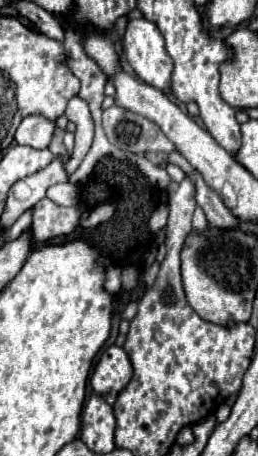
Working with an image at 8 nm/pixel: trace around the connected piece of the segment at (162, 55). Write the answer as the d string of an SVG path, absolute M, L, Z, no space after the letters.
M143 17L131 19L125 29L123 49L129 65L143 83L163 91L165 95L171 93L169 85L173 61L165 51L163 35L159 33L155 23Z

